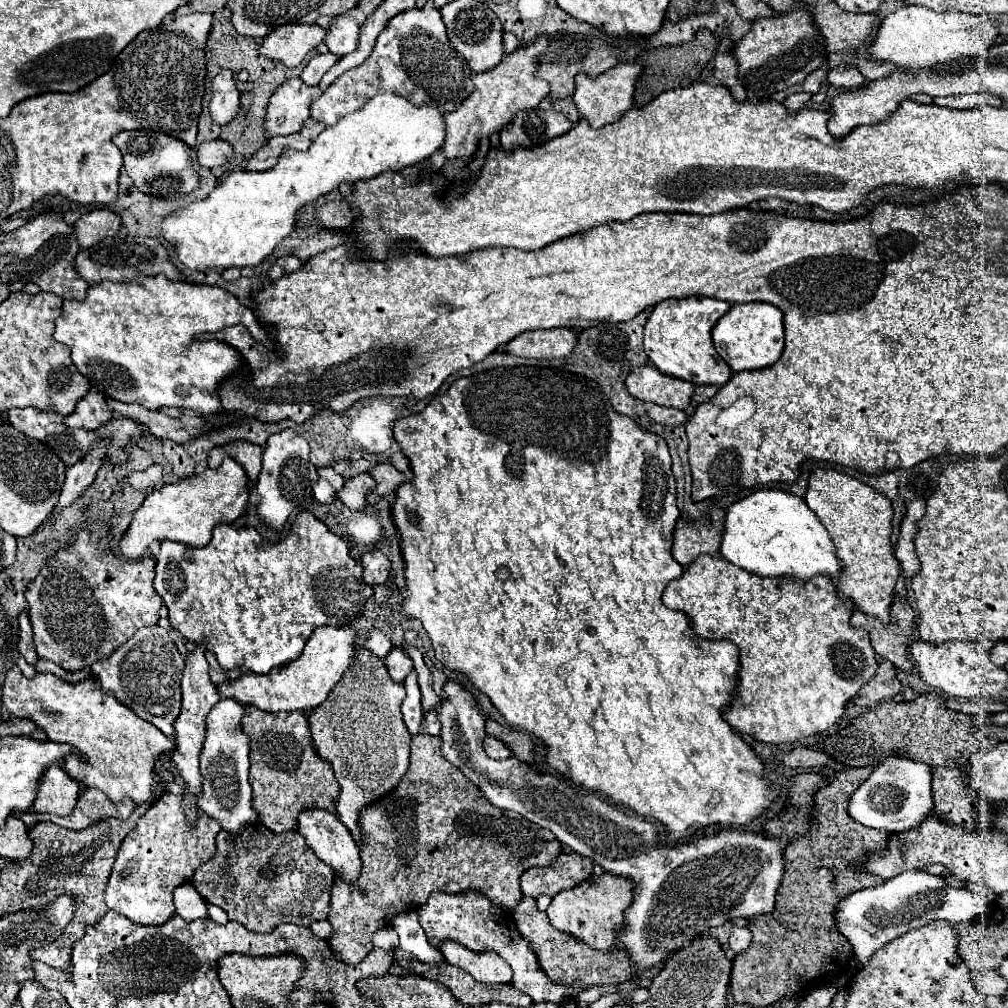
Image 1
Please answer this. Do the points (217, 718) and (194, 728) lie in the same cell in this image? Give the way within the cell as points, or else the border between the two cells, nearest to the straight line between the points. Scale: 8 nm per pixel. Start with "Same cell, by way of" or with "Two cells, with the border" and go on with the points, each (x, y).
Two cells, with the border (202, 782), (202, 775), (199, 769), (199, 755), (203, 750), (203, 741), (205, 741), (206, 718), (211, 709), (221, 700), (221, 697)

